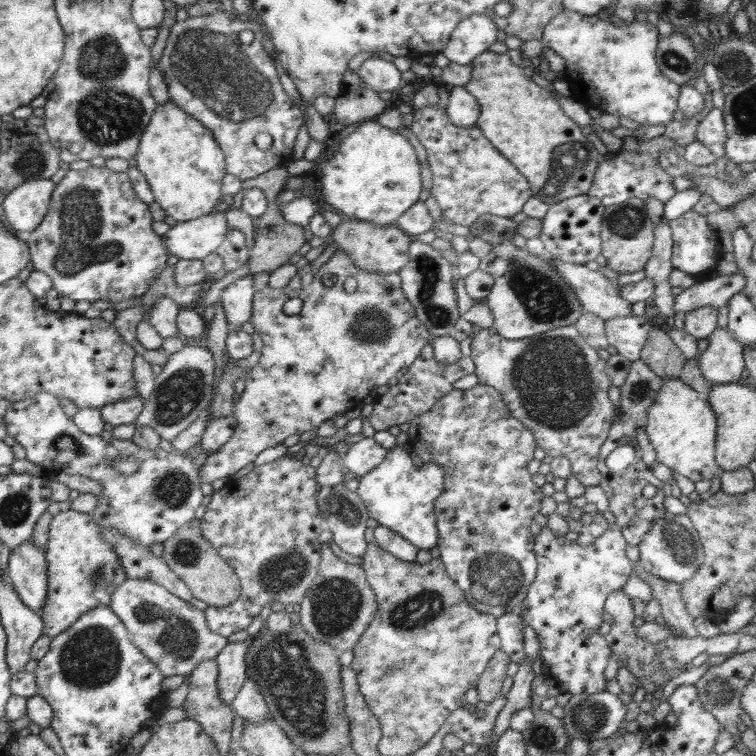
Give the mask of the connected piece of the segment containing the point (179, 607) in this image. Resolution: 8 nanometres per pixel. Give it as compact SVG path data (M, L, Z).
M127 578L121 582L112 593L108 607L124 623L132 644L156 664L164 677L189 677L196 670L196 664L215 660L228 643L228 637L208 627L204 611L194 608L148 579Z

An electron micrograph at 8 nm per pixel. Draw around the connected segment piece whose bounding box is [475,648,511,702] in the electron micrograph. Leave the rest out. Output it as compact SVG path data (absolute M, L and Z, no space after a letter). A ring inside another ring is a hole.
M501 648L492 655L492 659L488 661L475 686L480 701L492 702L494 697L501 692L502 682L507 677L506 670L510 662L508 653Z

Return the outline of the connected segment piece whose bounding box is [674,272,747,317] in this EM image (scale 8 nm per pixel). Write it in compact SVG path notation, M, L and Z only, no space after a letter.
M739 272L731 275L699 278L689 289L674 296L674 313L681 317L702 307L720 307L742 291L746 278Z

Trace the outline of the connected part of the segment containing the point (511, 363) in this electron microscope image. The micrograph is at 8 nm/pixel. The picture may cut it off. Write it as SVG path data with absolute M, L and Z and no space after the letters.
M574 325L554 328L522 340L508 340L492 326L473 335L470 348L470 358L479 384L486 384L500 392L512 416L534 433L536 446L542 448L548 456L568 458L573 477L586 487L599 486L602 479L597 468L599 452L612 428L615 411L608 397L611 382L605 371L605 360L598 357L597 349L582 338Z

